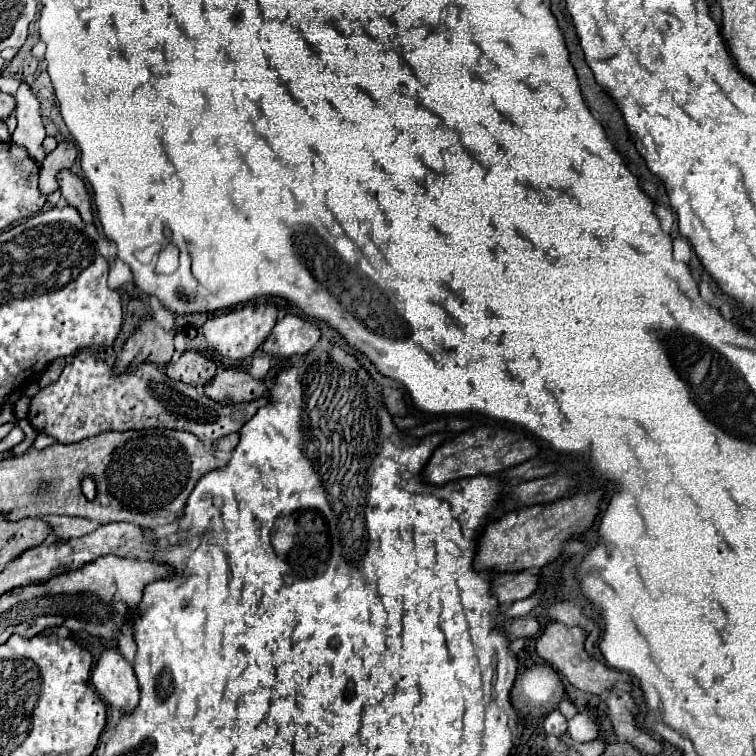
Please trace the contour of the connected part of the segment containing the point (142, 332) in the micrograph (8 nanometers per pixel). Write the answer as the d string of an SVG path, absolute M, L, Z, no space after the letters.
M144 318L136 334L128 338L122 352L116 356L114 372L124 374L146 362L166 368L174 354L172 338L174 338L172 332L166 332L154 320Z

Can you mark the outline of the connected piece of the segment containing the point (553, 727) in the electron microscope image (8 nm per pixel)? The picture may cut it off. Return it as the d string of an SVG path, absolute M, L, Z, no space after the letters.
M558 710L550 712L544 718L544 732L548 736L560 736L560 734L564 734L566 732L566 718Z

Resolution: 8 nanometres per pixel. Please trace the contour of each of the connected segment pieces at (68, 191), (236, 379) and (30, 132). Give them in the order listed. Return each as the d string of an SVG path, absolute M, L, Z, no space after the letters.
M60 170L58 172L58 184L60 184L60 192L64 196L64 200L76 208L82 216L84 222L92 222L94 216L92 216L92 206L90 206L90 196L88 196L88 190L82 182L80 176L72 174L70 170Z
M220 372L216 378L204 386L204 394L216 402L228 402L228 404L242 404L252 402L264 396L266 384L260 380L254 380L248 372Z
M22 80L20 88L16 92L16 102L18 102L18 106L16 106L18 126L12 134L12 142L16 146L26 148L30 158L36 164L42 164L46 158L46 150L42 146L46 132L44 132L44 124L40 120L40 102L32 94L26 80Z

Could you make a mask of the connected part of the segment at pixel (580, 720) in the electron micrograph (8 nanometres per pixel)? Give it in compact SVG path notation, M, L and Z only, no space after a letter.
M576 714L574 718L568 720L568 734L578 740L578 742L588 742L598 736L598 724L586 716L586 714Z

